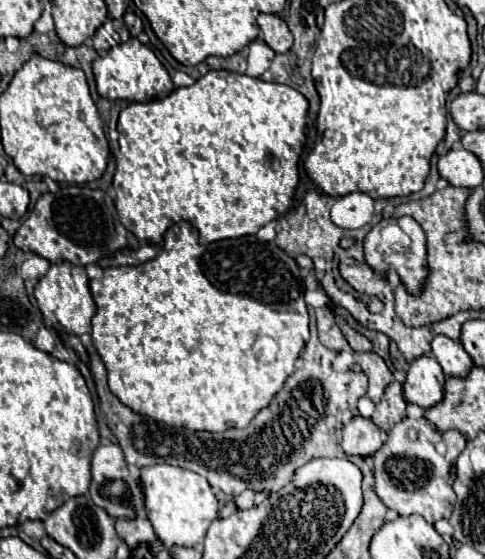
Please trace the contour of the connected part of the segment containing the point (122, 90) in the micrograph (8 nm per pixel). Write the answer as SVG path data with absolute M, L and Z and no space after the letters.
M130 39L124 45L116 45L106 52L103 52L94 63L92 63L94 79L100 97L104 99L126 99L126 101L154 101L166 97L174 85L164 69L164 65L158 61L158 57L142 45L138 39Z

